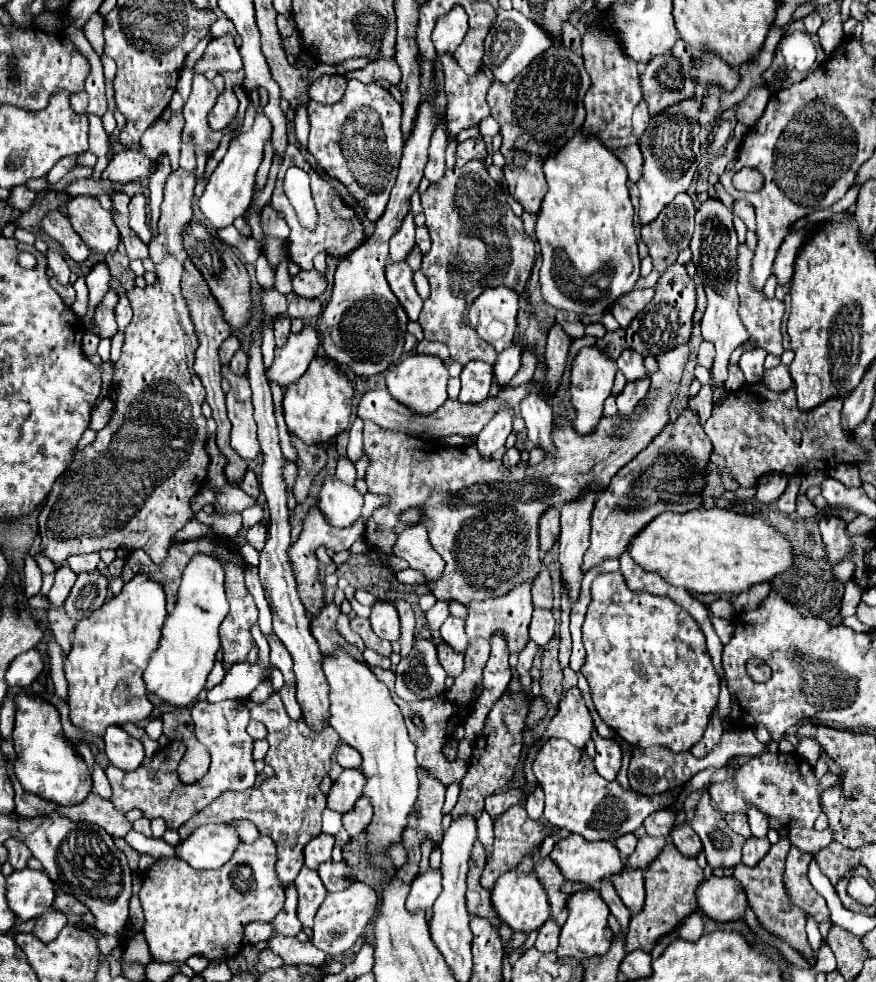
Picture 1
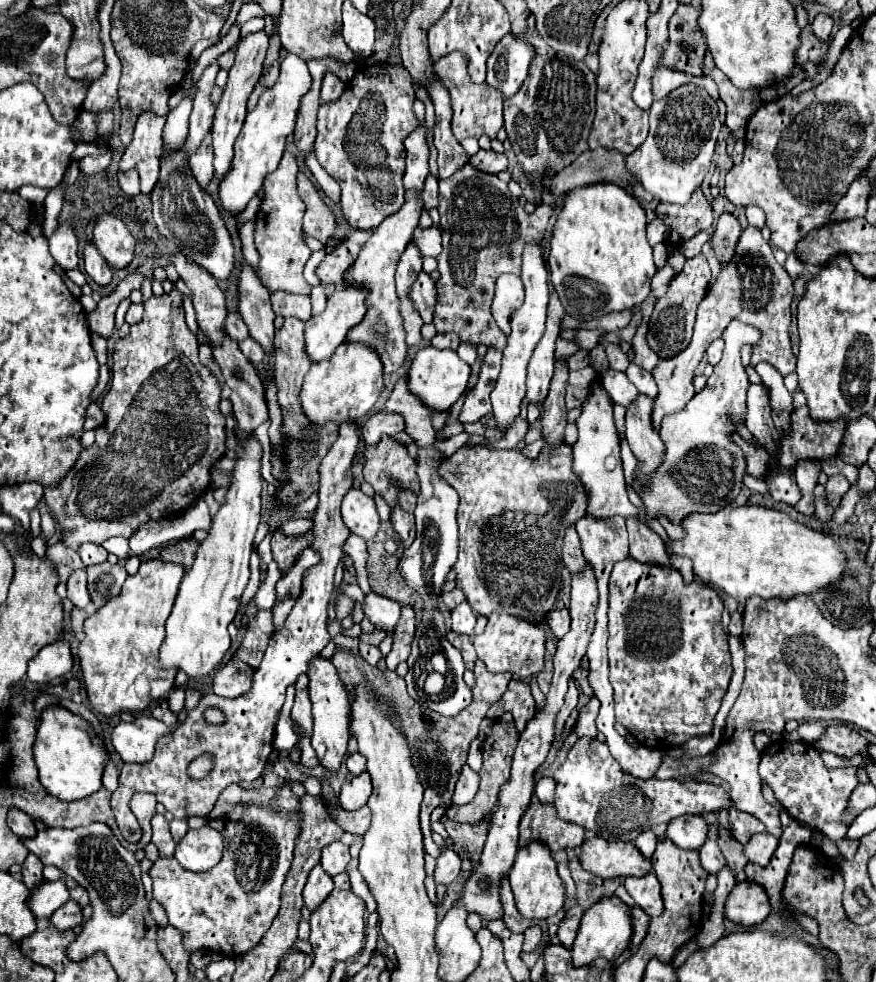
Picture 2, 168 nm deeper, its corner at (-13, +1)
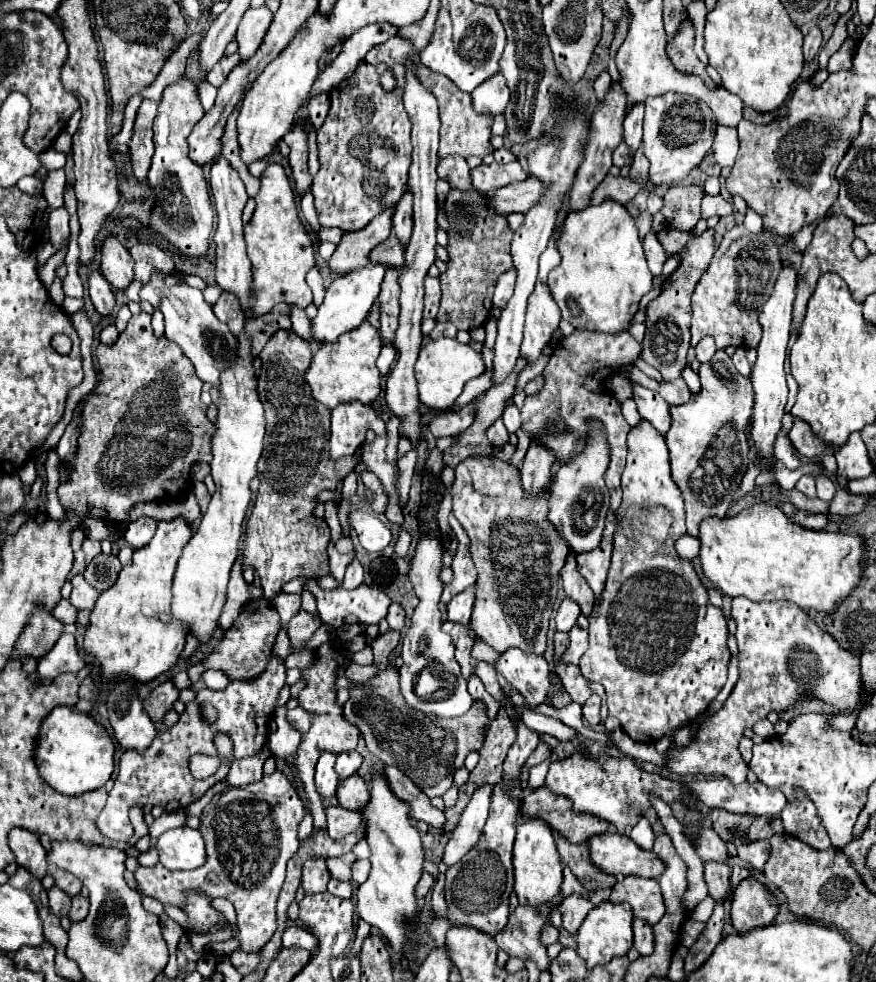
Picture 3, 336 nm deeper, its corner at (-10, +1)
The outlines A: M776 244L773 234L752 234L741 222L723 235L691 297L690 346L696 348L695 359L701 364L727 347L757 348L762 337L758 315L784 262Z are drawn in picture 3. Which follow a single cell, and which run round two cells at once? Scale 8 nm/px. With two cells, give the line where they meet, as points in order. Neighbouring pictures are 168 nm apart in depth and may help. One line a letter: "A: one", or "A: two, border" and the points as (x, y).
A: two, border (695, 346), (704, 336), (709, 335), (713, 338), (718, 350)

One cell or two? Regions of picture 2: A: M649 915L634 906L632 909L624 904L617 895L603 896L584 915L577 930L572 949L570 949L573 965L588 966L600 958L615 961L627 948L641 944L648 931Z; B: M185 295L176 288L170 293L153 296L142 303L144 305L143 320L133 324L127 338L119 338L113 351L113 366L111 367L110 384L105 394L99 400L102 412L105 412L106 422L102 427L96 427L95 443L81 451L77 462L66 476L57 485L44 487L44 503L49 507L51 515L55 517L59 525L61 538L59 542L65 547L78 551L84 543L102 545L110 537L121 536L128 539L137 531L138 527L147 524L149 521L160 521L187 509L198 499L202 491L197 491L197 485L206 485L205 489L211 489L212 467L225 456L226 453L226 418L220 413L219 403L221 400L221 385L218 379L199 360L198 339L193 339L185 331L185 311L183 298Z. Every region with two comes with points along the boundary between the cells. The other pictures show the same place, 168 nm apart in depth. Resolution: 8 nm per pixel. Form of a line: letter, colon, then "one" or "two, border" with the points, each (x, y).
A: two, border (630, 909), (632, 928), (630, 940), (632, 944)
B: one

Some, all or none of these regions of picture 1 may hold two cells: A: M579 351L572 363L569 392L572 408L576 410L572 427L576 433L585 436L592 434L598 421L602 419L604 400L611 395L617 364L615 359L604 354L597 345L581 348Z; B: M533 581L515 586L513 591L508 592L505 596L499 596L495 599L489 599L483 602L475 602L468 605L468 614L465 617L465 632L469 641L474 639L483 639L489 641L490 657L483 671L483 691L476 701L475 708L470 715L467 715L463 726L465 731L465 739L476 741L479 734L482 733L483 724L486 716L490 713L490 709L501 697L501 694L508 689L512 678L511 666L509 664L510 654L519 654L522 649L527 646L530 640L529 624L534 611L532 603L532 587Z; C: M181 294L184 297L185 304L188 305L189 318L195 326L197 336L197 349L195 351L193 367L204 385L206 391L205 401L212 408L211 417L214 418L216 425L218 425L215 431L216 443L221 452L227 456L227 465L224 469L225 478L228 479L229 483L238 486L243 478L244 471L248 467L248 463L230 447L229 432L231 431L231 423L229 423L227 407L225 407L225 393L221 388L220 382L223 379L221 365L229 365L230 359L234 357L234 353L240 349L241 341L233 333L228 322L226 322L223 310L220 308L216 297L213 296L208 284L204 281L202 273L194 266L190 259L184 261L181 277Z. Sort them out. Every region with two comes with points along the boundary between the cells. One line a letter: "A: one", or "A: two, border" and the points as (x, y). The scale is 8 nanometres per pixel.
A: one
B: two, border (490, 641), (490, 638), (496, 632), (499, 633), (504, 640), (509, 654)
C: two, border (232, 333), (219, 345), (218, 358), (221, 364)

